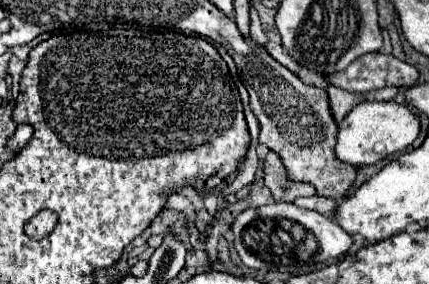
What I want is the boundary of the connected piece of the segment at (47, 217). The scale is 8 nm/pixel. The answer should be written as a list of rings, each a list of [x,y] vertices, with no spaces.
[[[43,210],[25,225],[24,230],[30,238],[40,240],[49,235],[49,232],[53,230],[53,226],[55,226],[55,222],[57,222],[55,214],[49,212],[49,210]]]

